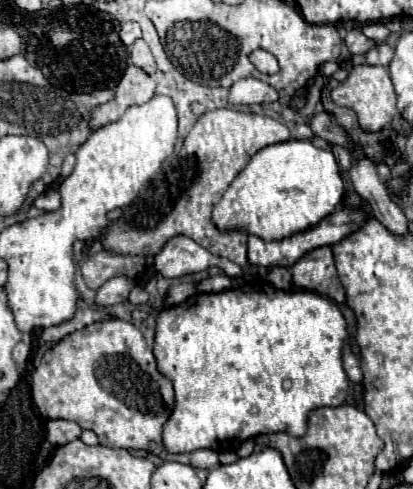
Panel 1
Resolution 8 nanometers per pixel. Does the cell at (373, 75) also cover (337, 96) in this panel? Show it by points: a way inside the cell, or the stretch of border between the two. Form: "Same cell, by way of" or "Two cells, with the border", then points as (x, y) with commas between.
Same cell, by way of (359, 74)

